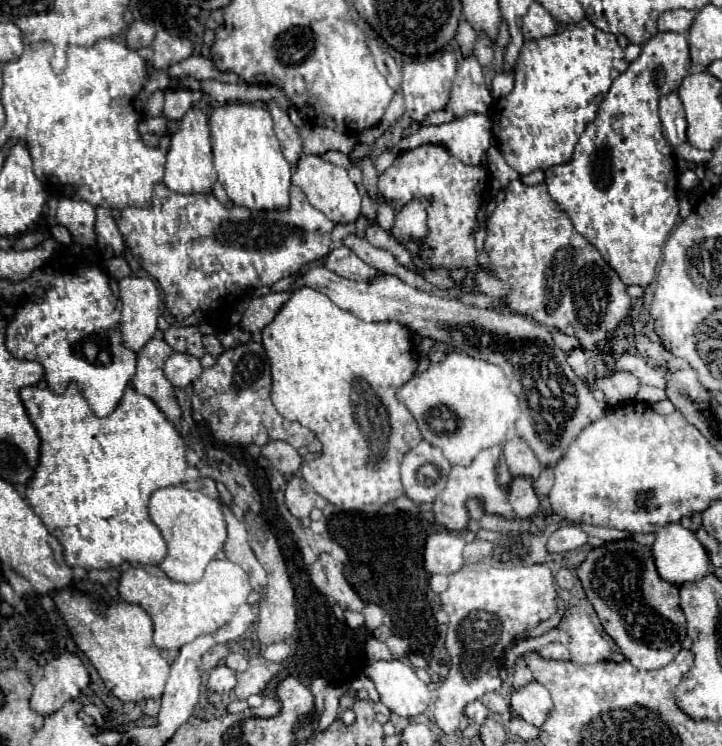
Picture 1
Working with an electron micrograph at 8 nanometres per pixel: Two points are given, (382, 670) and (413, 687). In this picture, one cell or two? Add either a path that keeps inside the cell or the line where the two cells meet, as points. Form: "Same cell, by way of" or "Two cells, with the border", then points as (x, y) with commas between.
Same cell, by way of (400, 675)

